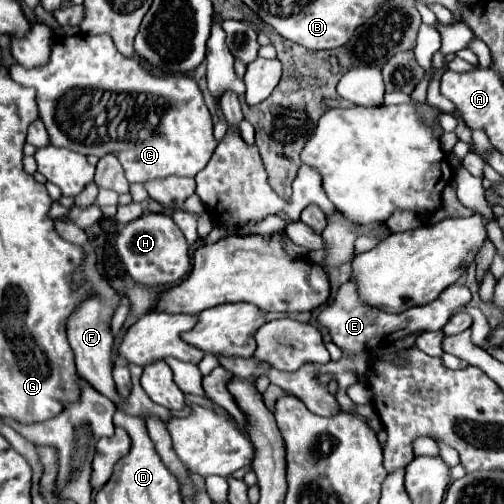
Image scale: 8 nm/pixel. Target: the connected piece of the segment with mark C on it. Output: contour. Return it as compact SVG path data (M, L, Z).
M78 34L58 40L52 46L52 56L46 66L26 70L20 64L14 64L10 76L22 86L36 88L40 120L48 130L52 146L68 148L84 156L96 154L98 158L116 154L130 184L146 184L146 180L164 176L194 178L218 146L218 140L212 134L212 114L206 108L198 84L186 74L172 74L166 78L152 76L140 58L122 56L106 34Z

